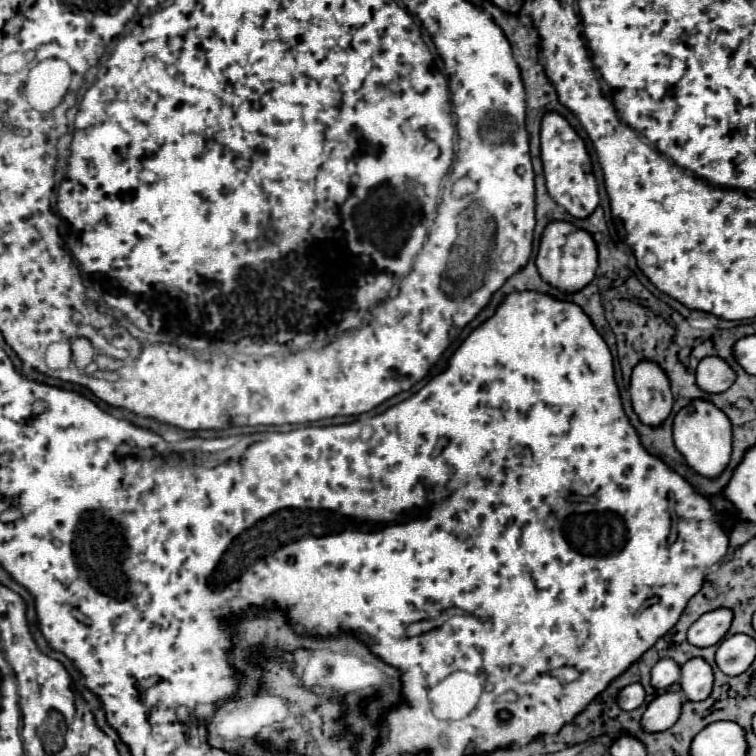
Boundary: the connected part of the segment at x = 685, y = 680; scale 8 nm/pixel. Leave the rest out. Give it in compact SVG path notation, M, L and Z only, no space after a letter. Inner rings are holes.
M692 658L690 662L680 666L680 692L690 702L706 700L712 692L714 676L712 668L704 658Z

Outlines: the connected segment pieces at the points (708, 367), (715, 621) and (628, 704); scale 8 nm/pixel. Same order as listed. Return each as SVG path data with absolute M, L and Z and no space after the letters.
M716 356L704 358L696 368L698 388L706 394L720 394L722 390L728 390L734 380L734 370L722 358Z
M718 608L702 614L688 630L688 642L698 648L718 644L728 632L732 622L732 612L728 608Z
M630 684L630 686L626 686L626 688L622 688L620 690L620 694L618 694L618 706L622 708L622 710L634 710L634 708L638 708L642 702L644 702L644 688L642 688L642 684Z

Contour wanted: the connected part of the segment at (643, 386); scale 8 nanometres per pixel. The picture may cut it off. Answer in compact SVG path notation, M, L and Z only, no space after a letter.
M640 362L630 382L632 408L640 422L656 428L672 412L672 392L664 370L654 362Z

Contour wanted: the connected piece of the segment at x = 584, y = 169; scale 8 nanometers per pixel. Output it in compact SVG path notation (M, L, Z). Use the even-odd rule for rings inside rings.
M552 112L546 114L542 120L540 140L542 140L542 162L544 162L548 194L554 198L554 202L564 206L566 212L572 214L574 218L588 218L596 210L600 196L598 196L596 178L592 174L592 162L582 138L562 116Z

